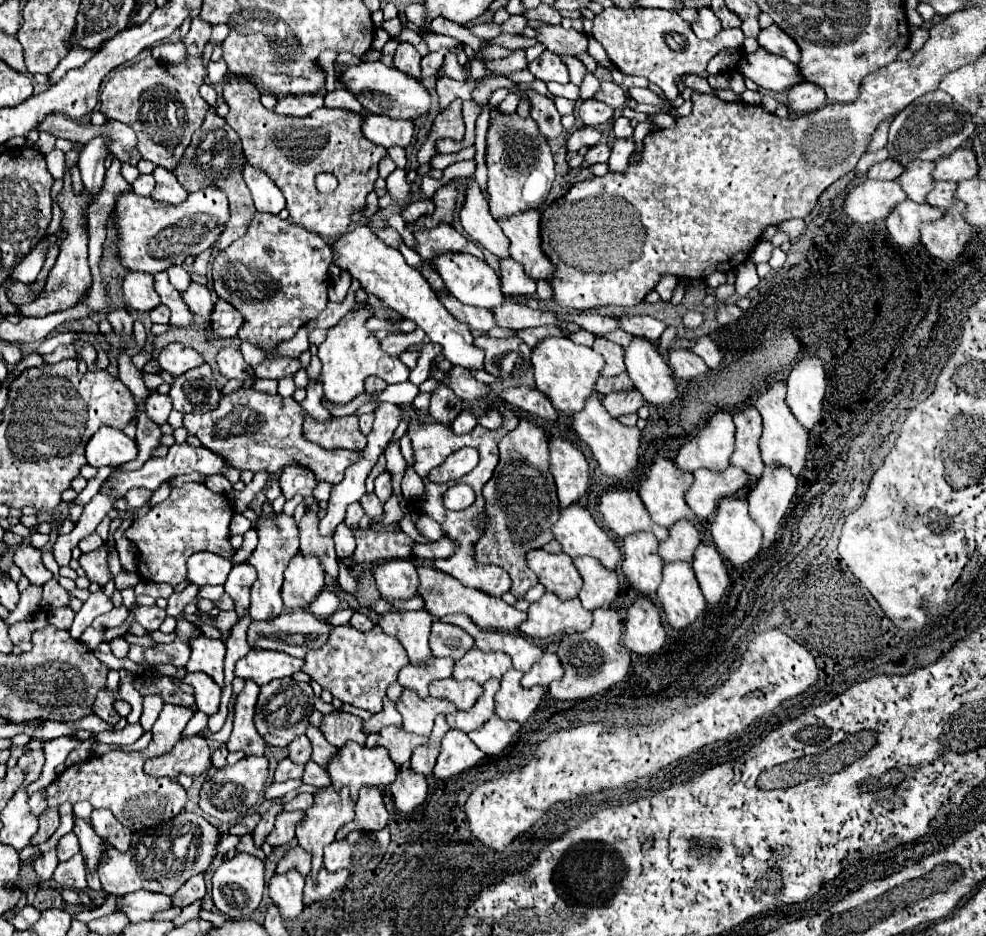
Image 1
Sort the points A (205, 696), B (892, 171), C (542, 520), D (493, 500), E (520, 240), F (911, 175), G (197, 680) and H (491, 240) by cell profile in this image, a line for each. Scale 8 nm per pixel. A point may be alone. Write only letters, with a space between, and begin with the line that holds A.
A G
B
C D
E
F
H

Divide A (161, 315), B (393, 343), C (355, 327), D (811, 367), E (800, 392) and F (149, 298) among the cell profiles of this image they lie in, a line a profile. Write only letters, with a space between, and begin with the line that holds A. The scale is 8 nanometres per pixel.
A
B
C
D E
F

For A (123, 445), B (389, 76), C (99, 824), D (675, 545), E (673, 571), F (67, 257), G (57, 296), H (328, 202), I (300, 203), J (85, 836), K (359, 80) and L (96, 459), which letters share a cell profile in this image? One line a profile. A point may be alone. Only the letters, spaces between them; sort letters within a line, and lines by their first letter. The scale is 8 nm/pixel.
A L
B K
C
D
E
F G
H I
J

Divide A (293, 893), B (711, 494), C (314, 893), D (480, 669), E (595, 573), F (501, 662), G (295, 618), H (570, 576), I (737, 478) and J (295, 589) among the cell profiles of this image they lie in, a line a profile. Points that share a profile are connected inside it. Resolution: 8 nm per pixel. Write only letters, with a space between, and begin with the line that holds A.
A
B I
C
D F
E
G
H
J

